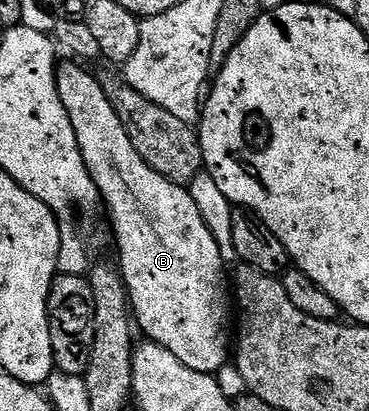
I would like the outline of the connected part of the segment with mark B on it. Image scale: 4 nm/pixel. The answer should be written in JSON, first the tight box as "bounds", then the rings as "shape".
{"bounds":[57,62,232,375],"shape":[[[71,62],[57,64],[58,96],[60,101],[64,101],[64,109],[68,109],[68,121],[72,121],[72,129],[76,133],[76,141],[80,145],[80,153],[84,157],[84,165],[96,185],[101,202],[104,207],[106,203],[106,211],[110,214],[110,223],[114,226],[114,239],[118,242],[116,263],[122,272],[122,280],[126,282],[126,291],[130,295],[130,306],[133,318],[136,320],[137,330],[141,334],[143,331],[146,334],[143,336],[149,342],[160,344],[164,349],[168,349],[168,353],[172,353],[172,357],[184,361],[184,365],[188,365],[188,369],[196,369],[205,375],[214,375],[225,365],[226,358],[229,355],[231,358],[232,355],[232,287],[228,282],[228,271],[226,275],[227,260],[222,258],[220,245],[216,241],[216,237],[212,237],[212,229],[208,229],[208,225],[189,190],[183,184],[168,181],[168,177],[156,173],[156,169],[152,169],[152,165],[148,165],[148,161],[144,161],[144,157],[140,157],[140,153],[136,153],[136,145],[132,145],[132,137],[124,129],[124,121],[120,121],[112,101],[108,101],[108,93],[104,93],[97,74],[93,70],[90,72],[86,68],[89,66],[83,65],[81,62]]]}

